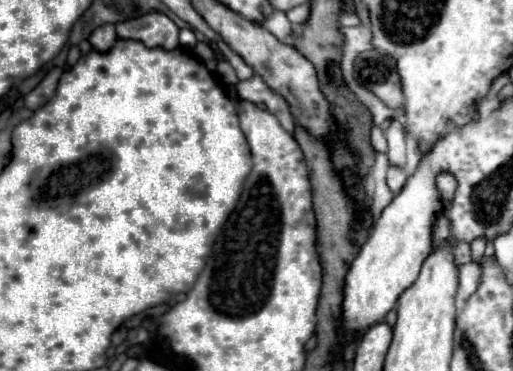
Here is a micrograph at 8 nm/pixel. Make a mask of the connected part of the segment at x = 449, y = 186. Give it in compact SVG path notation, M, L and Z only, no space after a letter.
M446 173L438 175L438 179L436 179L436 187L438 187L438 191L440 191L444 203L450 203L450 199L454 197L456 185L458 185L458 183L456 183L456 179L454 179L452 175L446 175Z

